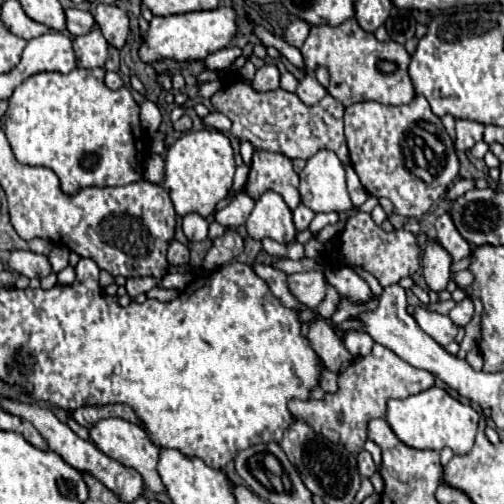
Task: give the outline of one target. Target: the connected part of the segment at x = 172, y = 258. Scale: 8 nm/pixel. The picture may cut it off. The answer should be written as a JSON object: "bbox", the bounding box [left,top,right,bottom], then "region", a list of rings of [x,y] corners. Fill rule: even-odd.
{"bbox":[167,239,189,267],"region":[[[177,239],[169,241],[169,249],[167,249],[167,261],[169,261],[169,265],[173,265],[173,267],[187,265],[187,263],[189,263],[189,249],[187,249],[187,245],[179,243]]]}

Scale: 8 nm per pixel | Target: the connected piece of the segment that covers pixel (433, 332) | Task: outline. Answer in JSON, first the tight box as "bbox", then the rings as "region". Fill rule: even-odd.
{"bbox":[413,305,457,347],"region":[[[421,305],[421,307],[415,307],[413,317],[415,317],[417,325],[419,325],[427,335],[431,335],[441,347],[445,347],[447,343],[455,341],[457,325],[455,325],[447,315],[429,311],[427,307]]]}

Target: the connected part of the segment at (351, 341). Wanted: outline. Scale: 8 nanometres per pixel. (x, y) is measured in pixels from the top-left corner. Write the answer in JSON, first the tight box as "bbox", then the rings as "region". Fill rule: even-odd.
{"bbox":[345,333,375,357],"region":[[[347,333],[345,335],[345,347],[349,349],[349,353],[353,353],[353,357],[365,357],[371,353],[375,341],[371,335],[367,333]]]}

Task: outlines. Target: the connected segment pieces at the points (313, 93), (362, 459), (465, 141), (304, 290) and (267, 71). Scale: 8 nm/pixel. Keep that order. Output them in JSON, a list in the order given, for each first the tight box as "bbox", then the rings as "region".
[{"bbox":[295,73,327,105],"region":[[[307,73],[301,81],[299,81],[299,87],[297,87],[297,91],[295,91],[299,97],[301,97],[301,101],[305,101],[307,105],[315,105],[317,101],[321,101],[325,95],[327,95],[327,91],[325,91],[325,87],[315,79],[315,75],[311,75],[311,73]]]},{"bbox":[357,451,377,479],"region":[[[361,451],[361,453],[357,455],[357,461],[359,461],[359,473],[361,473],[363,479],[371,479],[371,477],[377,473],[377,465],[373,463],[371,453]]]},{"bbox":[455,119,483,151],"region":[[[457,119],[457,139],[455,139],[457,151],[469,151],[481,139],[483,139],[483,125],[481,123]]]},{"bbox":[287,271,325,309],"region":[[[321,271],[287,275],[287,285],[293,297],[309,309],[317,309],[325,297],[325,277]]]},{"bbox":[251,63,279,91],"region":[[[265,63],[263,67],[257,69],[253,83],[251,83],[257,91],[269,91],[269,89],[277,89],[279,87],[279,69],[273,63]]]}]

